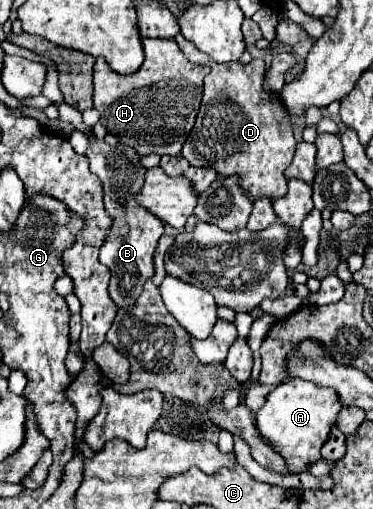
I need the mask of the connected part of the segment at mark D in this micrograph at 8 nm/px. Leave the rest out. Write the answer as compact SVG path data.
M182 34L176 36L178 46L188 54L190 62L206 62L212 72L206 76L204 96L192 134L184 142L184 158L192 166L212 166L222 176L238 174L244 190L254 198L280 198L288 190L288 178L284 170L294 158L296 138L292 132L292 120L276 92L264 88L266 64L264 60L242 62L214 62L210 56L194 48Z

